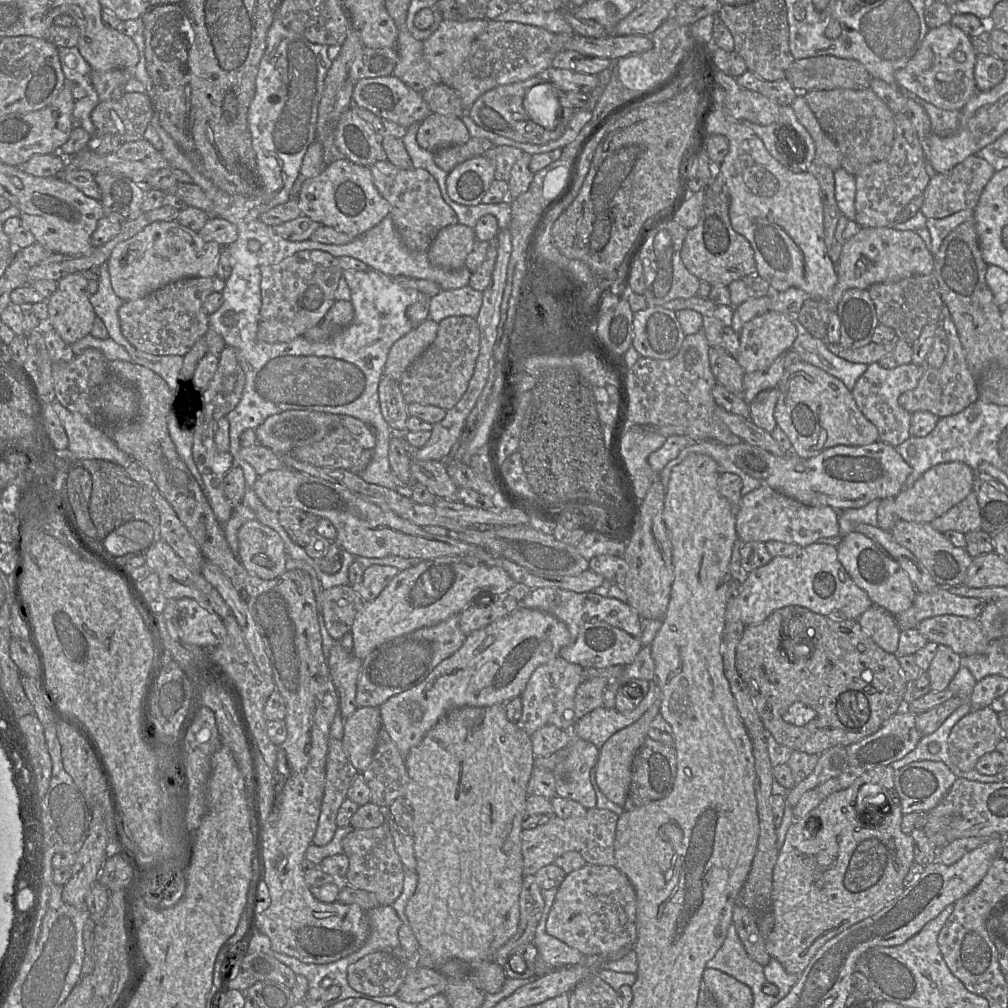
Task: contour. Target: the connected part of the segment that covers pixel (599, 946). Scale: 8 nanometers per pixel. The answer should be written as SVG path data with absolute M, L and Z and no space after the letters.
M586 864L567 874L558 887L546 922L546 931L585 957L606 957L623 949L633 949L637 941L636 909L635 889L619 869L615 866Z

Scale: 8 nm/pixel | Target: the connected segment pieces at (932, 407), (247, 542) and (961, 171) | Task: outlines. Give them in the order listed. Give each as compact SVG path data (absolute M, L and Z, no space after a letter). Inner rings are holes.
M945 314L940 325L948 338L948 353L943 365L939 368L925 367L916 388L902 393L898 399L899 405L912 414L928 411L940 418L947 417L963 411L980 397L978 381L968 366L964 348L951 316Z
M250 520L238 532L238 558L252 574L272 580L286 571L285 545L274 529Z
M971 155L946 173L932 173L921 207L926 218L942 219L961 210L975 210L981 194L994 175L994 168L983 158Z

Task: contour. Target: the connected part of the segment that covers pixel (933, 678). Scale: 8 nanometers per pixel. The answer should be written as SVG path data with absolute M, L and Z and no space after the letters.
M939 644L928 670L931 691L942 691L948 688L951 680L961 667L962 656L950 647Z

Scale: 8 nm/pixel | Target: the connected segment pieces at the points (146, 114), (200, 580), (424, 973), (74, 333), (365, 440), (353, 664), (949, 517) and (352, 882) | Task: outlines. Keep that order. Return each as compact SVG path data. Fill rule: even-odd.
M123 93L120 97L100 101L91 112L95 126L93 139L114 134L122 144L141 140L154 113L153 103L147 93Z
M164 540L155 543L145 554L145 565L159 576L161 593L167 600L190 598L203 608L217 614L221 619L231 614L229 606L219 592L203 577L201 572L193 572Z
M411 963L410 970L396 996L405 1002L419 1003L443 994L448 978L439 971Z
M72 273L62 277L57 281L56 291L46 300L48 320L45 325L53 328L69 345L91 334L96 314L90 297L88 280L81 273Z
M287 410L279 414L269 416L255 429L258 443L268 447L278 455L292 453L296 447L319 441L334 428L343 426L364 449L374 449L376 437L371 433L370 427L363 421L348 415L310 411Z
M335 641L329 651L327 664L339 698L339 711L344 719L357 709L357 680L362 661Z
M974 490L960 503L931 521L930 524L934 529L942 533L954 530L966 534L968 532L980 530L980 509Z
M389 826L354 829L342 840L343 853L349 859L344 884L375 895L380 905L392 905L401 895L404 884L404 865L395 849Z

